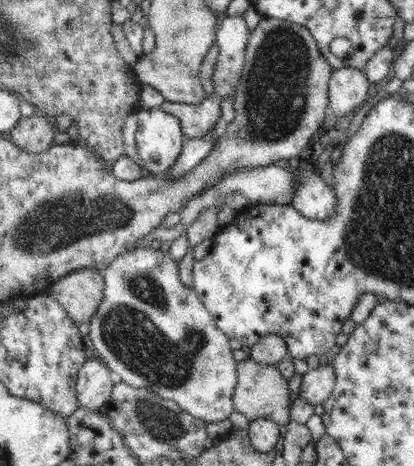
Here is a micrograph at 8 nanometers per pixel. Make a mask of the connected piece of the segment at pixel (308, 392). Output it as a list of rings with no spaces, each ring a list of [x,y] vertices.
[[[331,364],[317,365],[316,368],[301,374],[299,397],[313,407],[321,404],[332,392],[335,383],[335,374]]]

